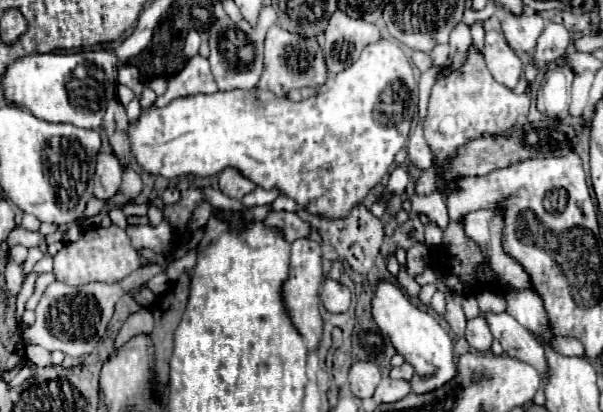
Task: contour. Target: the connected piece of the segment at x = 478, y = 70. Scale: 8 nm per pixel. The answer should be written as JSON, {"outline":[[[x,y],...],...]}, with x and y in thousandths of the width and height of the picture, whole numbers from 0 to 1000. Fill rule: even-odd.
{"outline":[[[781,107],[774,126],[774,150],[761,170],[728,184],[715,214],[701,320],[718,374],[718,403],[731,413],[738,388],[755,383],[768,354],[798,330],[828,330],[841,320],[854,306],[864,277],[877,272],[877,257],[877,228],[854,228],[847,214],[831,209],[818,194],[801,150],[801,131]]]}

